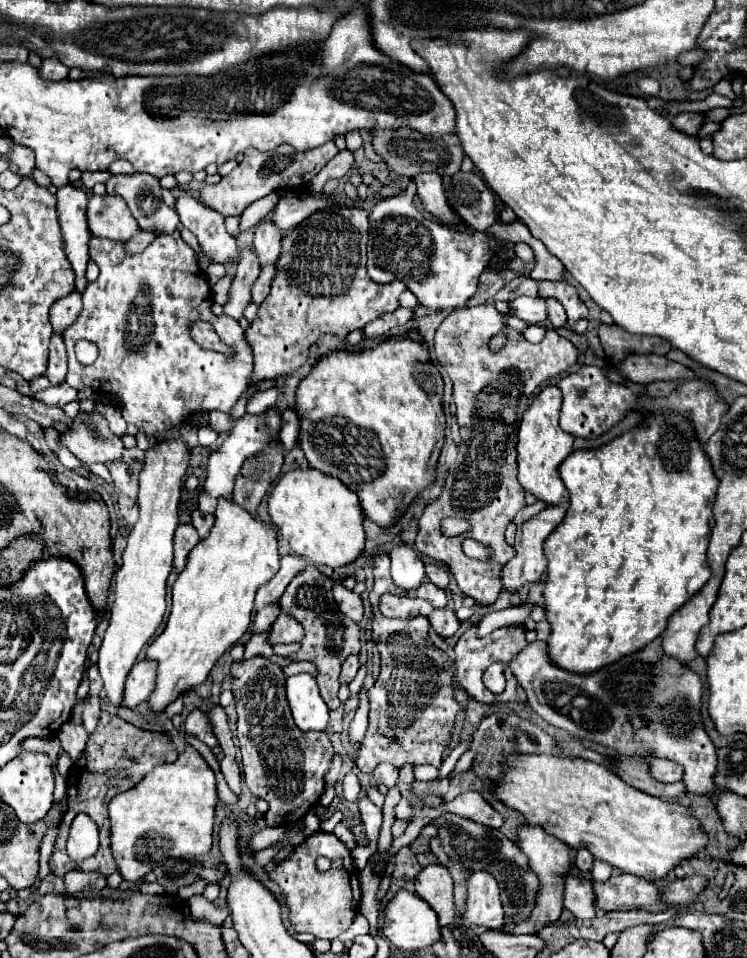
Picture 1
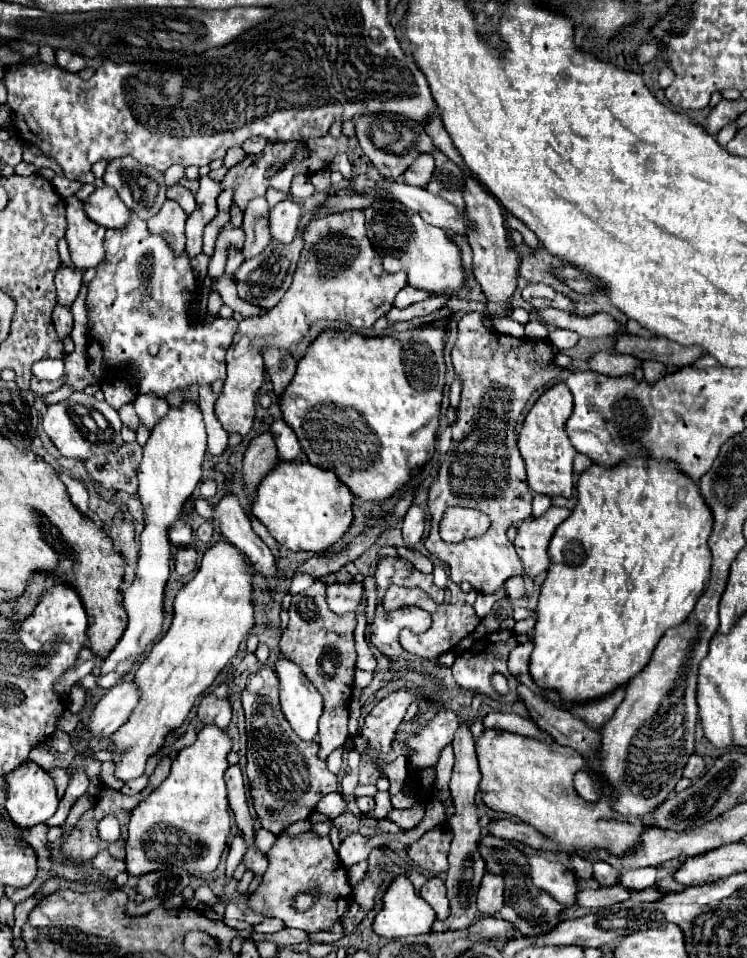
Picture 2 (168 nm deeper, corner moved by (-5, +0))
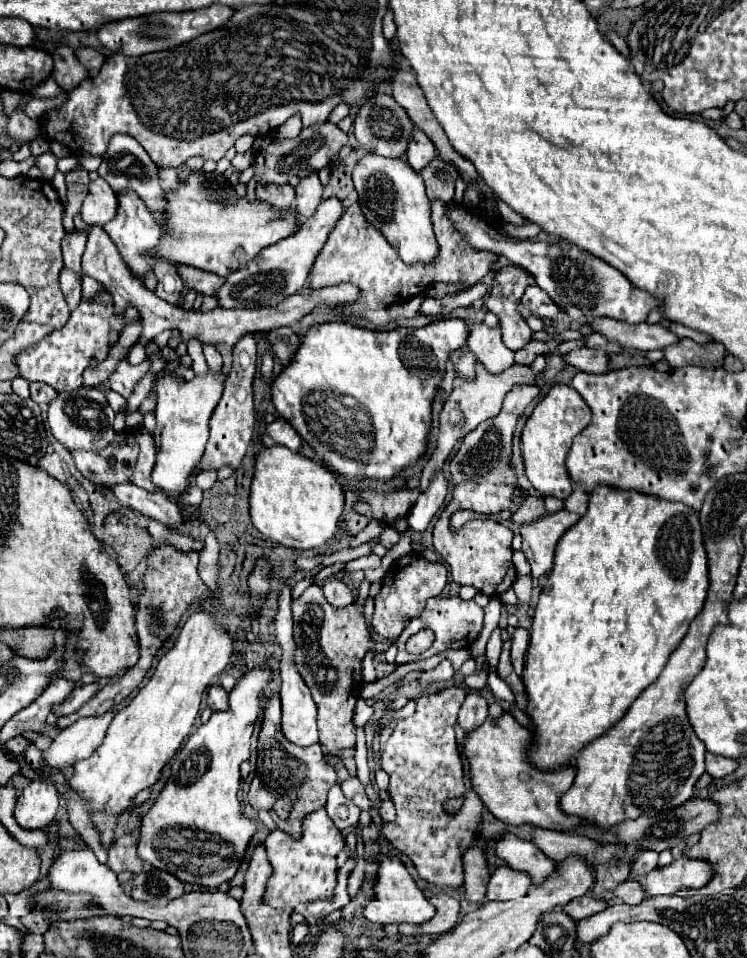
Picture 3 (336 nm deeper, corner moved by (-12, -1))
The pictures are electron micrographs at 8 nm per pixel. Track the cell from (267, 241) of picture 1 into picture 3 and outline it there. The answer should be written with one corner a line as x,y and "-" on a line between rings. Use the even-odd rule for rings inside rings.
317,175
303,177
301,183
295,187
295,207
293,213
299,217
299,225
303,225
317,209
317,205
323,201
321,197
323,185
319,183

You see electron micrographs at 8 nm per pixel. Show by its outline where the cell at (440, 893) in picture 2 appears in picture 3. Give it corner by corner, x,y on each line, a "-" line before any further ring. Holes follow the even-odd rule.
445,893
433,895
429,899
431,905
435,905
437,915
423,923
421,927
399,927
399,931
407,937
417,937
417,935
443,935
451,931
457,925
457,915
459,915
459,901
455,897
449,897

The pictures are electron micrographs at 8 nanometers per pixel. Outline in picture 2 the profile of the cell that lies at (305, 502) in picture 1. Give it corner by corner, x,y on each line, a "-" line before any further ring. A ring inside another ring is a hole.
278,462
256,488
252,500
252,516
258,518
274,540
292,550
322,552
338,542
352,522
352,492
344,486
334,472
312,466
310,462

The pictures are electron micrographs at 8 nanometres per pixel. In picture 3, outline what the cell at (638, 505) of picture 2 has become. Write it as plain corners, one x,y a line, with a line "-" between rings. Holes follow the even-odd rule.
597,485
589,493
589,509
587,513
571,527
567,533
557,543
555,551
555,565
549,575
549,583
539,595
539,601
535,605
535,615
533,615
533,625
531,625
531,643
527,649
525,657
525,671
523,671
523,683
529,695
527,703
527,713
531,721
535,723
535,733
533,733
533,747
529,751
531,763
535,763
539,769
553,769
567,763
579,747
585,743
593,741
595,737
603,735
613,723
617,723
623,713
629,709
629,705
637,699
637,695
653,683
661,669
667,663
667,657
671,655
671,649
679,645
679,641
685,637
691,621
697,617
697,613
703,609
705,597
707,597
707,551
703,549
703,533
699,525
699,511
691,509
689,505
677,503
677,501
663,501
659,497
651,497
645,493
635,493
635,491
625,491
625,489
615,489
611,485

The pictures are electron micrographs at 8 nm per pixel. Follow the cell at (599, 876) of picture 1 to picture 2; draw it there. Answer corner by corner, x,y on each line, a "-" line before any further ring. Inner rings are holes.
638,868
638,870
622,870
622,884
630,890
644,890
654,886
656,882
656,870
654,868

